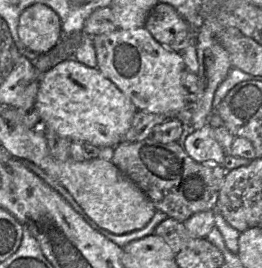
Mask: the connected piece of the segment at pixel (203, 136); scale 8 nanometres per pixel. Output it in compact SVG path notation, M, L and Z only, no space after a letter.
M209 124L190 133L183 142L186 153L201 164L222 165L226 152L215 139Z

